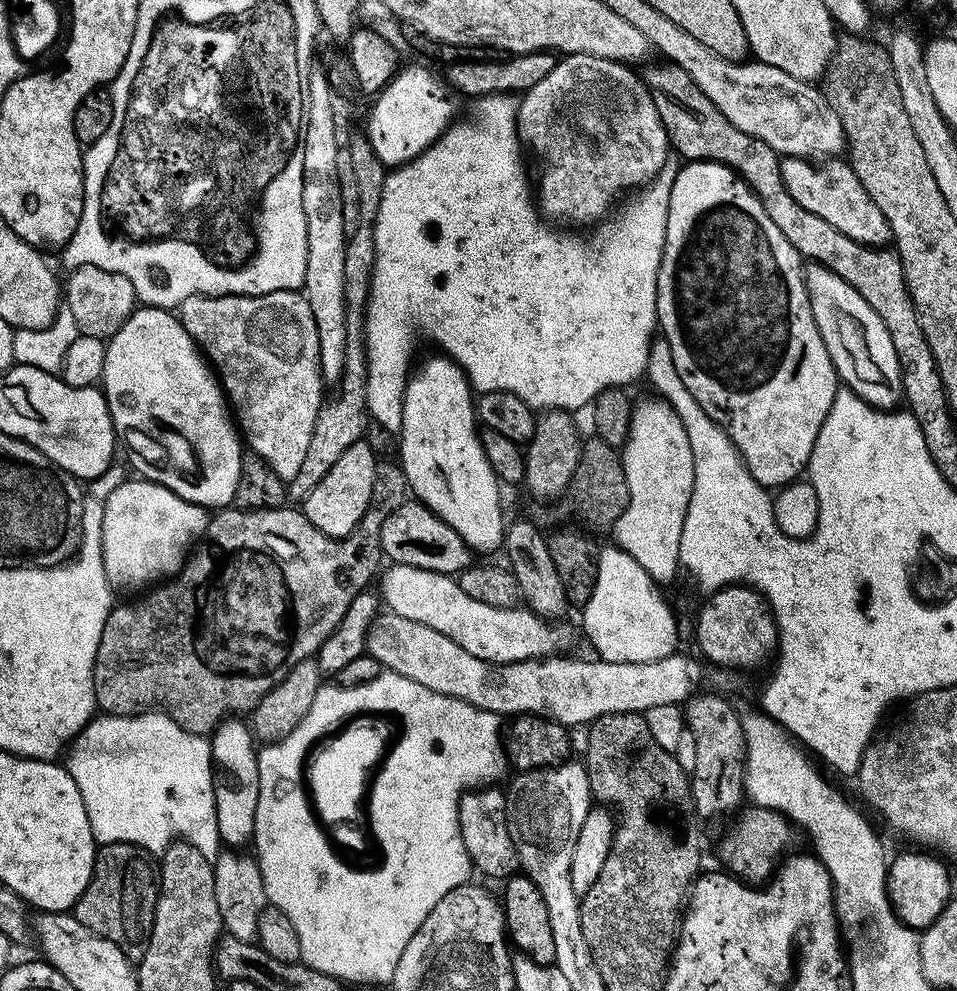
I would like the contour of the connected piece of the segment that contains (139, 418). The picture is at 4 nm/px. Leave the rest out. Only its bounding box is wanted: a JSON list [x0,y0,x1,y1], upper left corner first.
[102,307,242,510]

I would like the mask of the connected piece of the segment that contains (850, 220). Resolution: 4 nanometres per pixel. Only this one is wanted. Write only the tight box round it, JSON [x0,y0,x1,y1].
[780,156,892,246]

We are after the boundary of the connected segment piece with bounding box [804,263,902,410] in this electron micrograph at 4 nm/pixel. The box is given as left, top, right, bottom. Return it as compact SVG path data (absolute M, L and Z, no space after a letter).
M809 263L804 270L804 285L810 298L810 310L814 314L814 322L818 326L818 334L822 334L822 342L826 342L826 350L836 367L837 377L842 381L843 387L852 392L860 400L865 400L870 407L881 410L892 410L901 403L902 389L900 387L900 367L898 354L894 354L894 346L890 342L890 334L886 326L882 326L882 318L870 310L870 302L850 286L838 274L829 271L821 264Z

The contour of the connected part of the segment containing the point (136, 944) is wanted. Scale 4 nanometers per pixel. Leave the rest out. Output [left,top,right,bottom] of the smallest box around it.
[74,844,159,962]

